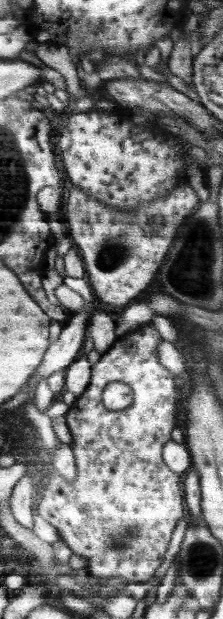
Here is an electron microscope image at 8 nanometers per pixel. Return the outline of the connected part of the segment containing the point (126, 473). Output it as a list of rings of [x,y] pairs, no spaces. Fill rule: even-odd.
[[[148,322],[144,326],[136,329],[133,332],[124,334],[124,337],[116,338],[116,342],[112,344],[112,347],[101,355],[99,361],[91,366],[91,381],[88,388],[79,397],[75,398],[74,403],[70,406],[65,414],[70,434],[72,435],[71,447],[73,455],[75,456],[75,463],[77,466],[76,480],[72,482],[66,482],[58,470],[50,464],[50,466],[44,467],[44,471],[36,471],[40,477],[46,477],[46,481],[41,480],[40,486],[43,488],[40,491],[40,496],[37,501],[37,512],[53,526],[57,527],[60,532],[61,538],[68,544],[68,548],[72,550],[73,554],[78,556],[86,556],[87,571],[92,575],[99,578],[123,578],[127,584],[133,582],[148,582],[154,572],[158,570],[161,565],[165,554],[167,553],[174,529],[176,528],[178,520],[182,519],[182,506],[184,506],[184,498],[182,498],[182,490],[180,490],[180,474],[172,472],[166,466],[166,463],[162,458],[162,451],[166,442],[170,440],[170,434],[172,434],[172,428],[176,426],[176,412],[178,412],[178,392],[176,392],[176,382],[172,378],[172,374],[167,368],[164,368],[158,362],[157,349],[162,342],[160,334],[154,330],[154,325]],[[111,382],[124,382],[128,384],[133,390],[133,401],[130,406],[124,408],[124,410],[108,410],[105,406],[102,406],[101,396],[104,387]]]

